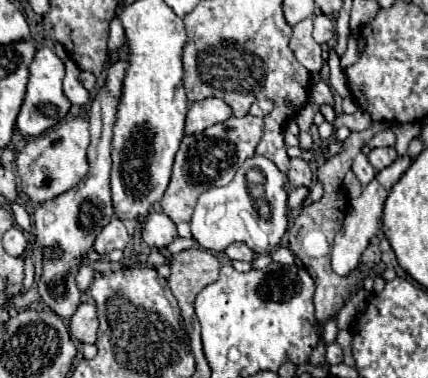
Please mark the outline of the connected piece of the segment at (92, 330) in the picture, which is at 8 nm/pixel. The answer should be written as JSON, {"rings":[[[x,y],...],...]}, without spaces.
{"rings":[[[81,303],[77,307],[77,311],[71,317],[71,325],[69,331],[75,339],[79,339],[81,343],[95,343],[95,335],[97,335],[97,311],[93,303]]]}

